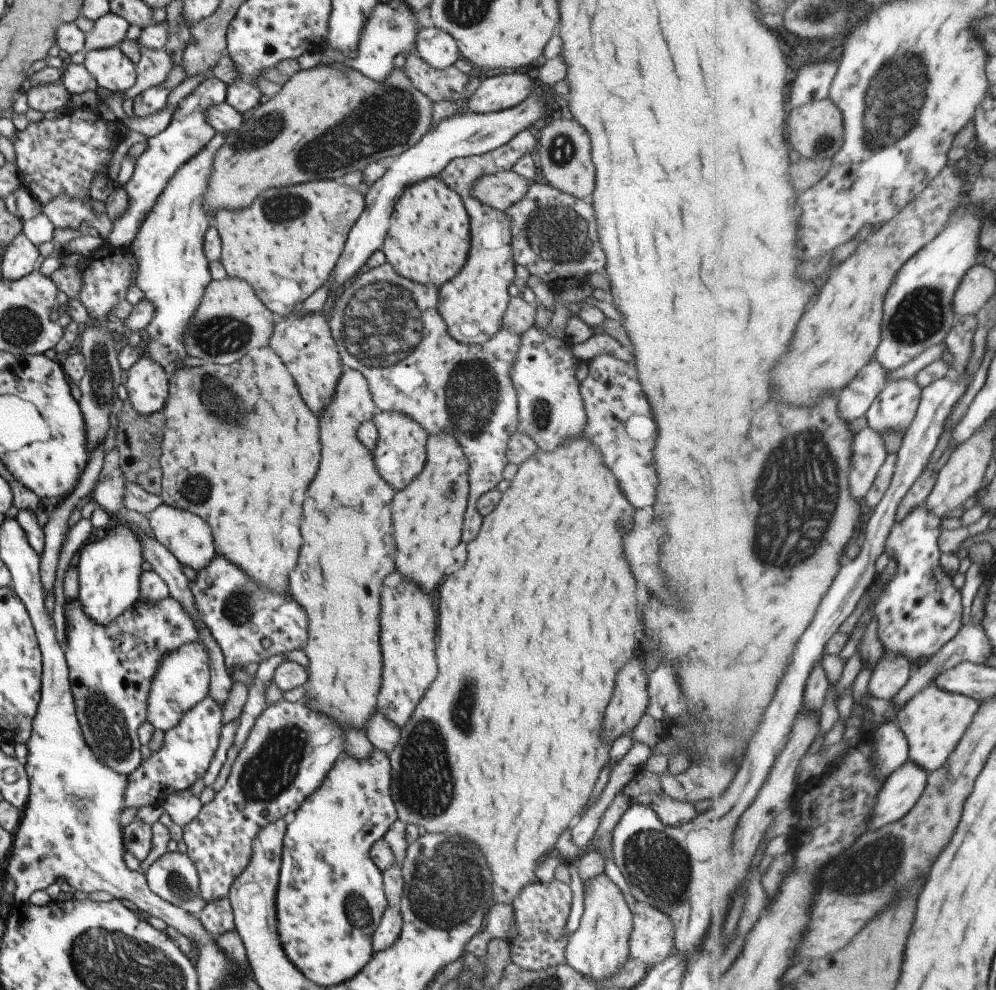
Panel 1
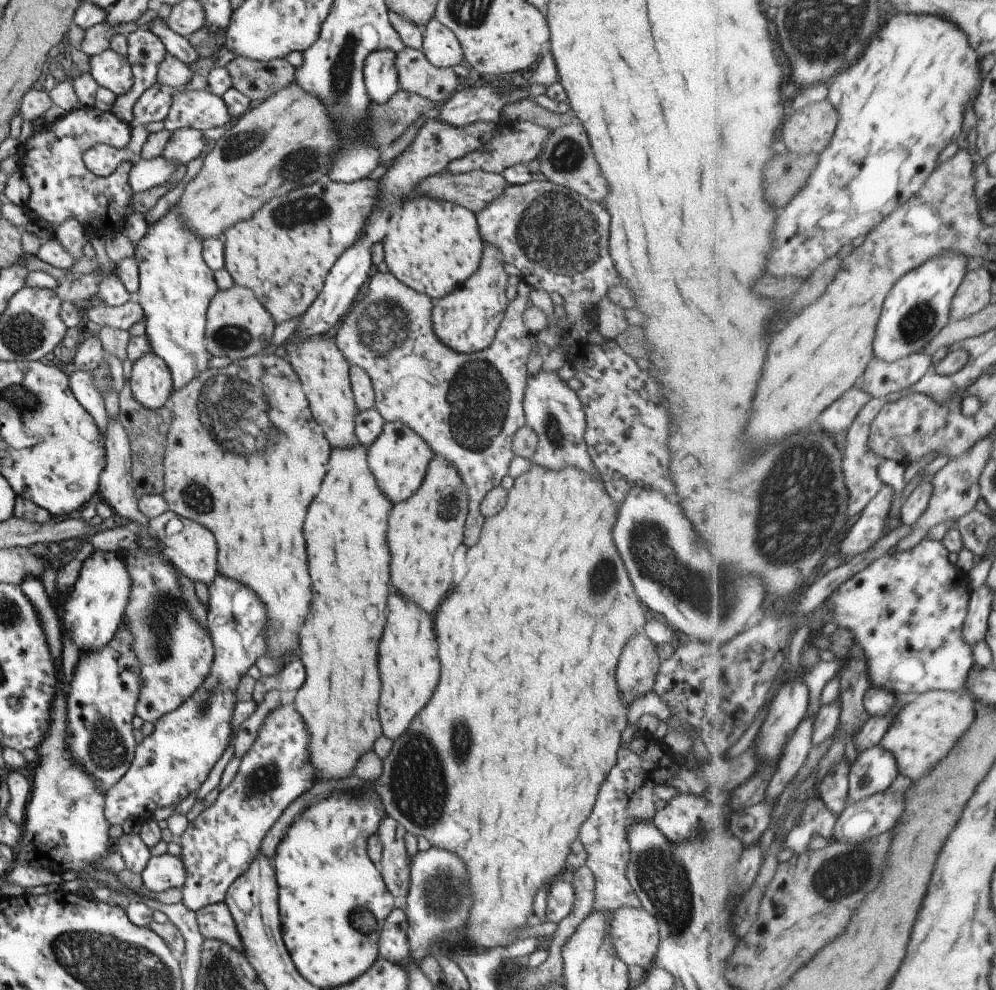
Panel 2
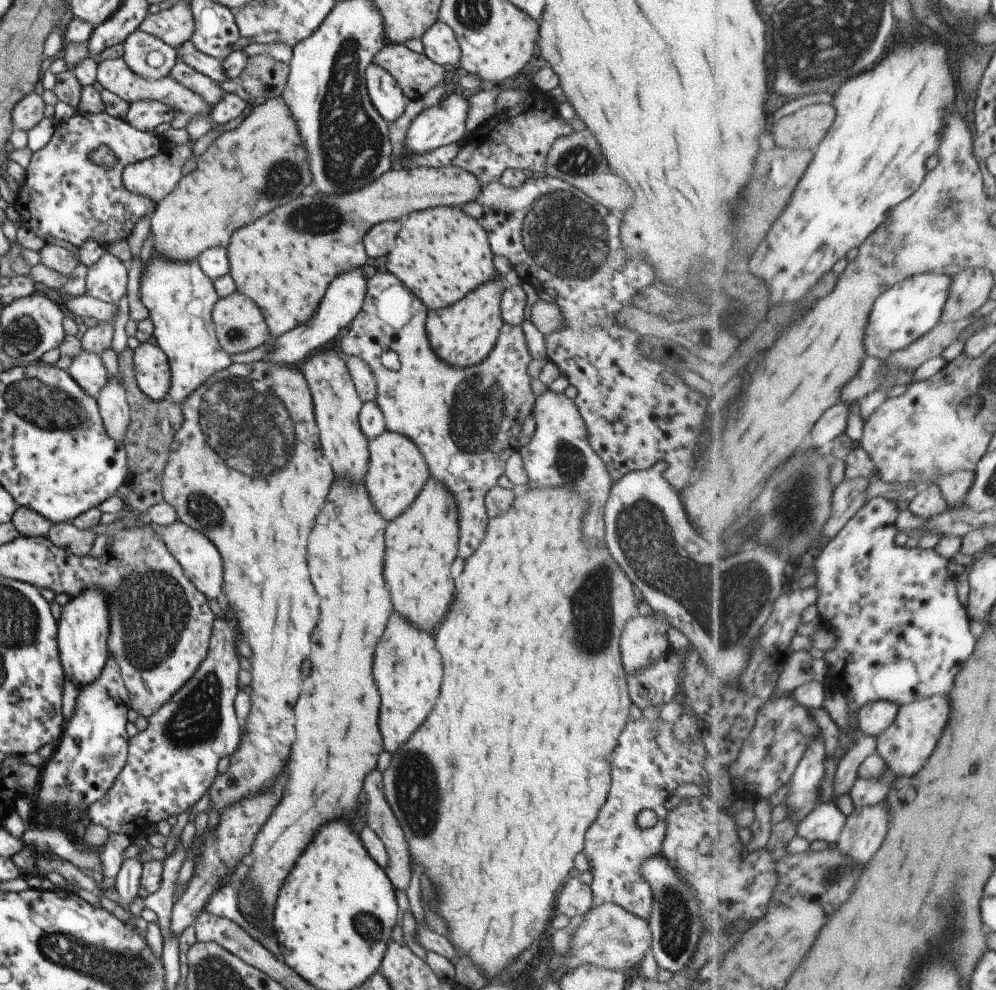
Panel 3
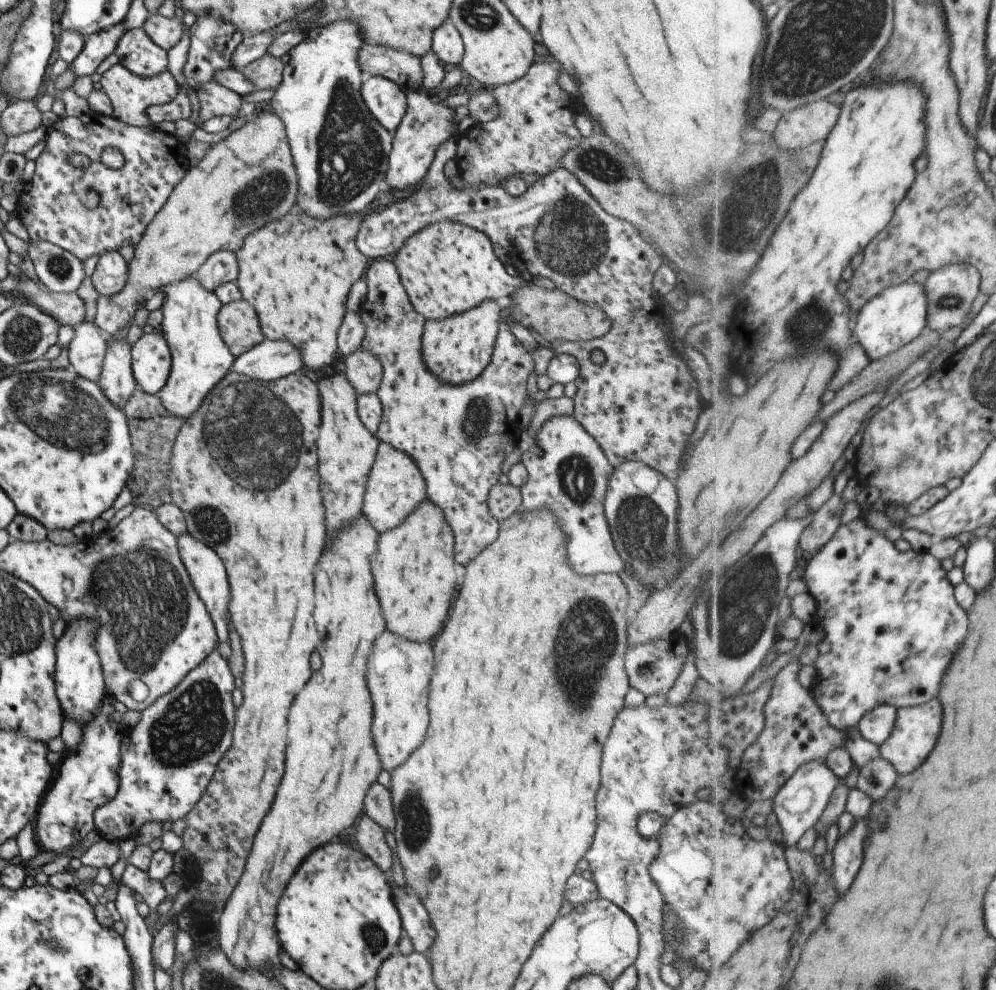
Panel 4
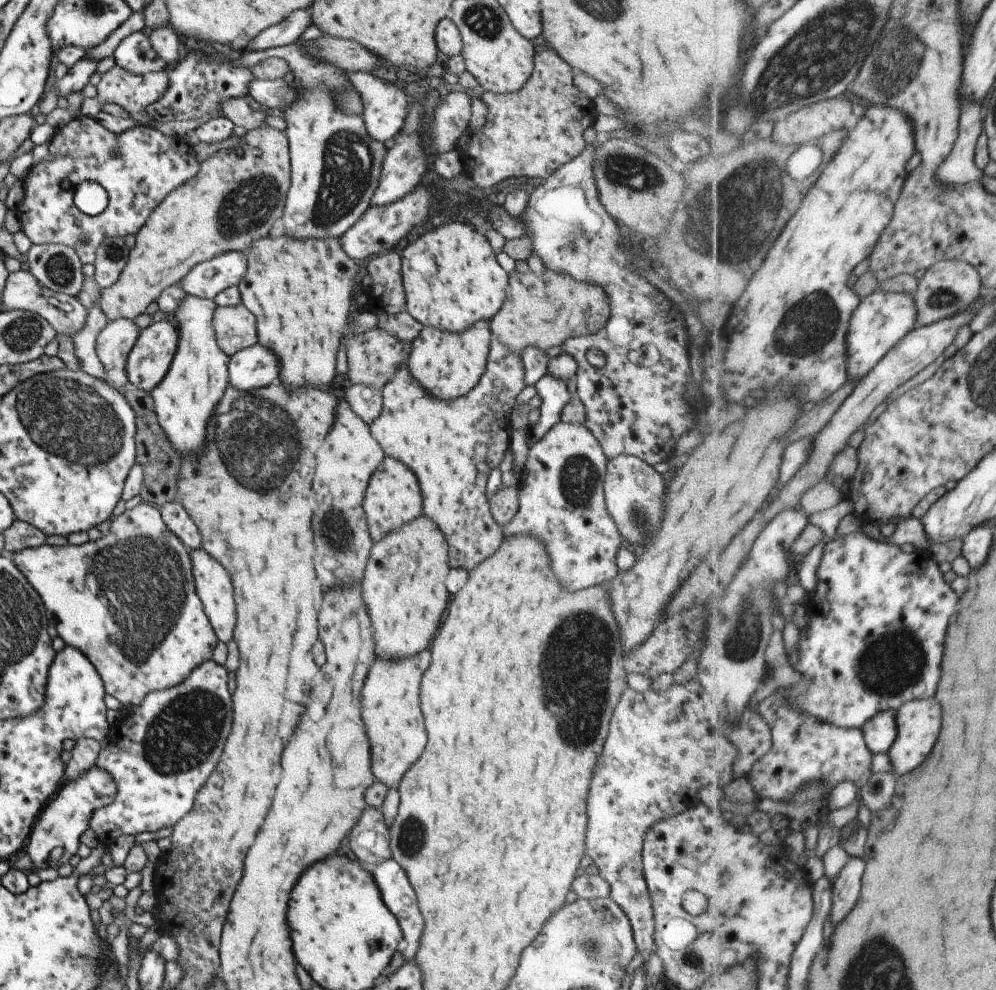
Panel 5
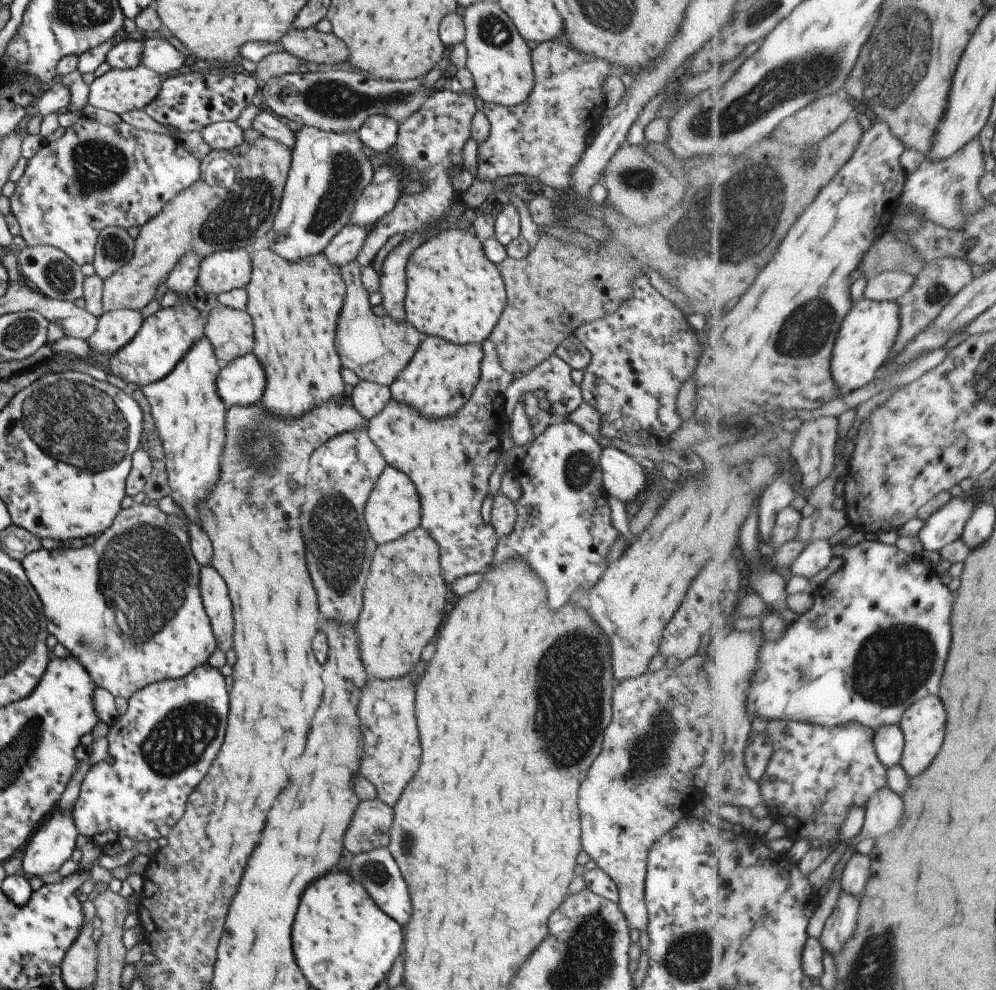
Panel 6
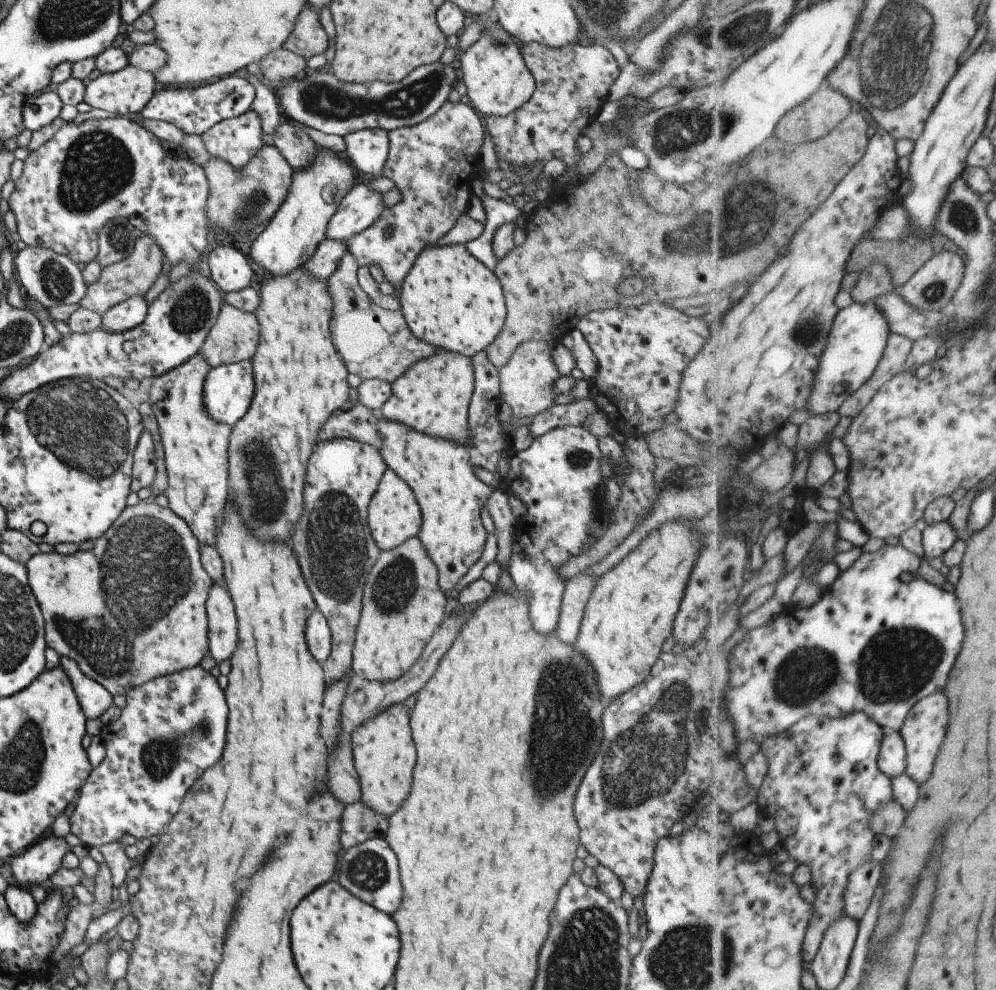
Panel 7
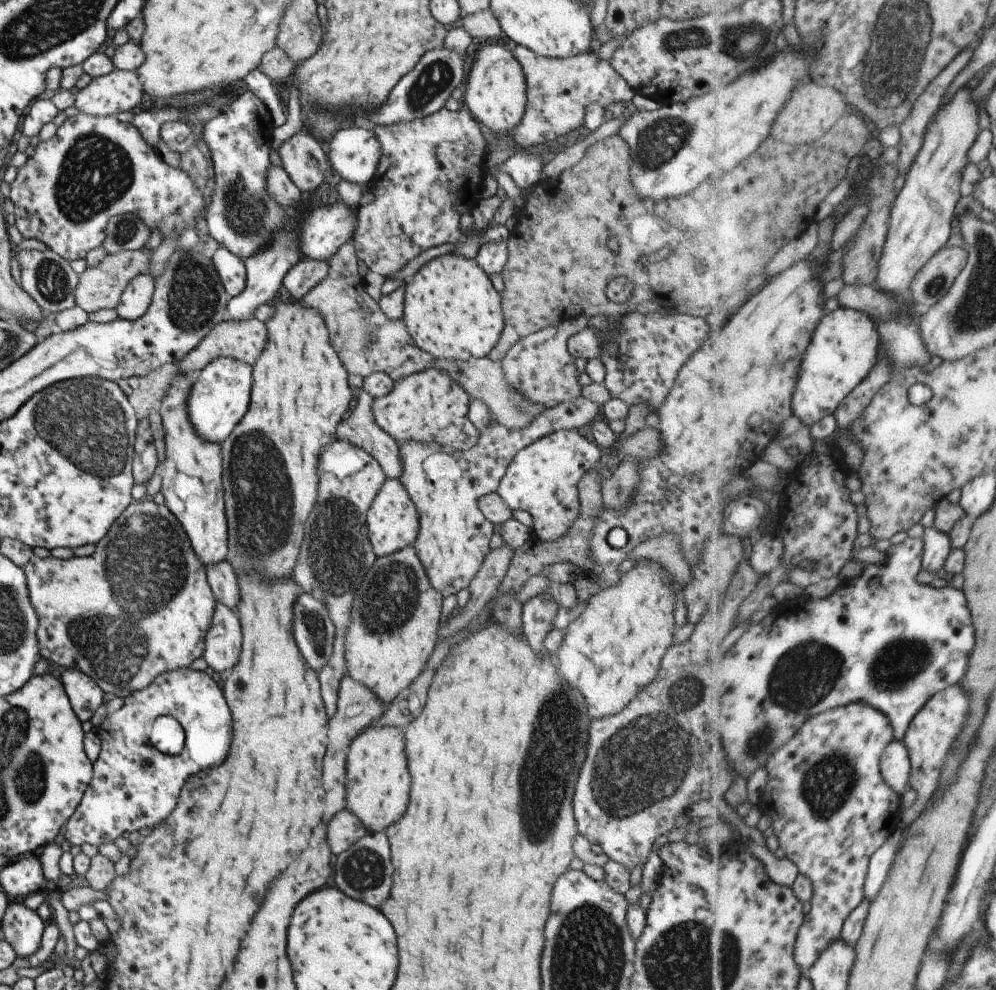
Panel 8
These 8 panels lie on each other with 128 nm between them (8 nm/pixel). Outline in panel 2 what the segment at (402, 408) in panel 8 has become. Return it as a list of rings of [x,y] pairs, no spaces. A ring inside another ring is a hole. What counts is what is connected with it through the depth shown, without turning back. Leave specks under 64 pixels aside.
[[[483,243],[484,252],[478,270],[462,286],[434,302],[432,309],[432,328],[438,340],[462,354],[480,352],[492,344],[509,305],[506,298],[509,276],[504,270],[504,256],[498,246]]]

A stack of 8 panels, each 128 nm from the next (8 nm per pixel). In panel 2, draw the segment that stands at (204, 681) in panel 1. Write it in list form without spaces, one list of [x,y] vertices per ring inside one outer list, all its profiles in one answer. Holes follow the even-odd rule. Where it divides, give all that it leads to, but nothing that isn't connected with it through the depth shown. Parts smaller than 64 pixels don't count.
[[[140,547],[136,550],[136,557],[134,557],[134,552],[130,554],[126,550],[118,553],[122,556],[122,562],[132,578],[130,598],[128,598],[123,620],[126,620],[126,628],[134,636],[134,654],[140,662],[142,686],[140,686],[140,694],[136,703],[136,715],[146,722],[156,724],[164,714],[176,710],[184,700],[188,700],[202,686],[202,682],[208,676],[212,666],[214,646],[211,636],[206,634],[206,630],[184,608],[186,602],[184,602],[184,598],[180,598],[182,596],[180,571],[172,561],[162,558],[158,554],[144,552]]]

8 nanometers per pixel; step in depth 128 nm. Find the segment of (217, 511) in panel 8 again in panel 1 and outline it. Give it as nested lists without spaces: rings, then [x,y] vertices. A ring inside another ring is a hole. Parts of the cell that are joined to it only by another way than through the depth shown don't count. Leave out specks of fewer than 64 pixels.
[[[216,133],[198,154],[176,170],[129,246],[138,264],[138,288],[154,306],[154,318],[145,328],[148,334],[148,344],[143,346],[145,355],[162,366],[167,375],[183,368],[182,358],[188,355],[188,326],[200,306],[206,286],[213,280],[203,244],[206,231],[214,225],[215,217],[204,208],[204,194],[212,174],[214,156],[224,144],[224,138],[226,133]]]

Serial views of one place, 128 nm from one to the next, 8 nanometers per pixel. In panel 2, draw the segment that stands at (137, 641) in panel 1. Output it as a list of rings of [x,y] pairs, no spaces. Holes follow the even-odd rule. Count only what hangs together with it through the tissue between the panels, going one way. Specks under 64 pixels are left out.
[[[126,620],[120,622],[114,638],[104,648],[79,653],[67,694],[66,752],[107,791],[128,772],[134,760],[138,742],[132,720],[142,686],[140,662],[134,654],[134,636],[126,628]]]

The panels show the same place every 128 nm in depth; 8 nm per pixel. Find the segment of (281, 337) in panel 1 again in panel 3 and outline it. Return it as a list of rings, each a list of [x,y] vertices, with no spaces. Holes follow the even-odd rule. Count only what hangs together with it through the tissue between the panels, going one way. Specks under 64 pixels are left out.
[[[325,347],[318,354],[314,352],[312,357],[306,358],[299,369],[312,393],[320,446],[332,464],[336,480],[348,480],[352,484],[364,482],[370,456],[369,440],[359,425],[359,412],[364,402],[358,396],[346,362],[333,349]]]

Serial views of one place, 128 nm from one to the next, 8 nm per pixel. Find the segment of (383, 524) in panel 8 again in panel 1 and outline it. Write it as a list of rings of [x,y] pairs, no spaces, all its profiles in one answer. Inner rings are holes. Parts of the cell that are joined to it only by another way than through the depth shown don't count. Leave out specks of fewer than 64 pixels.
[[[394,410],[392,412],[377,411],[372,419],[378,429],[378,440],[373,452],[376,470],[395,491],[402,490],[422,472],[426,464],[428,432],[410,416],[394,412]]]

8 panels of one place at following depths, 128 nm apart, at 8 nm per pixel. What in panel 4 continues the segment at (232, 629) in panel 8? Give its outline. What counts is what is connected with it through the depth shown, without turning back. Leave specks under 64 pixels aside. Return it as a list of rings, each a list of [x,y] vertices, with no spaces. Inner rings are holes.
[[[188,532],[186,534],[180,534],[177,537],[177,541],[180,560],[184,563],[190,580],[198,596],[200,596],[200,600],[208,608],[208,614],[210,614],[210,618],[214,622],[214,628],[216,628],[219,642],[229,644],[228,632],[230,632],[230,624],[228,624],[228,602],[230,602],[230,586],[228,586],[228,576],[226,576],[226,570],[224,570],[222,560],[218,558],[218,554],[210,546],[204,544],[204,542],[200,542],[200,540],[196,540]]]

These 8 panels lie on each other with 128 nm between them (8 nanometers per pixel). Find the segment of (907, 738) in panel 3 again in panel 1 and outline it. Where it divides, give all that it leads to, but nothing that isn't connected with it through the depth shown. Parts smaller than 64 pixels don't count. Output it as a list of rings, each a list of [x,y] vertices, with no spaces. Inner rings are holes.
[[[936,683],[916,694],[896,716],[904,734],[908,736],[912,760],[930,774],[946,766],[952,752],[958,748],[976,714],[980,712],[980,704],[976,698],[944,690]]]

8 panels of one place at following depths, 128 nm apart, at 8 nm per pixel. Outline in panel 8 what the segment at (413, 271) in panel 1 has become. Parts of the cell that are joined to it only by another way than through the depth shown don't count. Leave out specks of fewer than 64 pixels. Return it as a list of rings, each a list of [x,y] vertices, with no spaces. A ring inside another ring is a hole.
[[[438,256],[407,280],[403,321],[416,346],[434,358],[470,361],[488,357],[504,328],[502,298],[474,258]]]

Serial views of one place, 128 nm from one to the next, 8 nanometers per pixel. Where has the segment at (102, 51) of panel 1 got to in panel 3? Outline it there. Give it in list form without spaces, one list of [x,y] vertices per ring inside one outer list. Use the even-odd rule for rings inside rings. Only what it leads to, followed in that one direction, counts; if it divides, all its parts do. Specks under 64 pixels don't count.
[[[123,58],[98,62],[97,82],[108,92],[118,96],[129,105],[137,101],[148,100],[163,102],[167,106],[173,107],[177,112],[175,117],[176,125],[184,130],[188,130],[189,124],[197,115],[211,118],[210,112],[212,112],[212,109],[206,105],[206,102],[198,94],[191,92],[187,87],[174,81],[171,77],[160,78],[159,80],[141,78],[130,70]]]

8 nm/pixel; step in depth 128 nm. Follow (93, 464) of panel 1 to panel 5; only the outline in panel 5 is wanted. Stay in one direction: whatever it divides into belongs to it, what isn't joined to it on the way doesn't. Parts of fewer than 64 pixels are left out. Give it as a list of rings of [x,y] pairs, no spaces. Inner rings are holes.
[[[94,304],[88,309],[84,328],[72,336],[74,354],[79,359],[80,370],[102,380],[106,378],[106,370],[104,370],[98,354],[96,354],[96,340],[98,340],[98,334],[102,332],[106,323],[107,318],[104,316],[104,312],[100,310],[100,305]]]

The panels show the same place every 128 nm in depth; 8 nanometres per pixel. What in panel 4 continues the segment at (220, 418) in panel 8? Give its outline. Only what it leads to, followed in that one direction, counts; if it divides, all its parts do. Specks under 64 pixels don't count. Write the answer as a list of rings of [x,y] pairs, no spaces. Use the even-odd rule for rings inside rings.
[[[264,339],[248,352],[235,358],[231,370],[252,380],[275,381],[304,368],[302,354],[296,346],[284,340]]]

